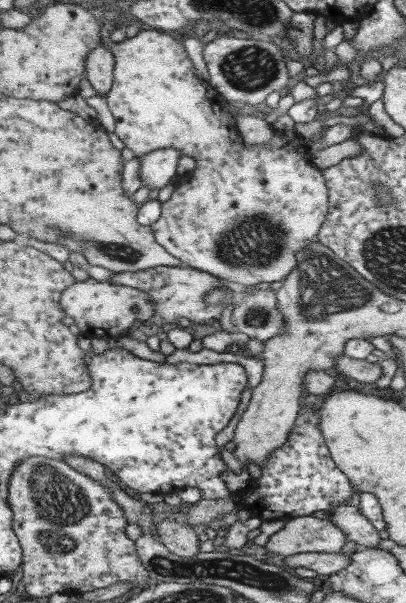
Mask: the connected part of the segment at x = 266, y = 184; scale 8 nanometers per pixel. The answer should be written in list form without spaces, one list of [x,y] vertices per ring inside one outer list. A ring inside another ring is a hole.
[[[154,28],[145,31],[142,30],[133,37],[126,38],[119,43],[111,42],[109,46],[117,60],[114,87],[111,93],[106,96],[108,108],[116,120],[114,133],[125,144],[125,147],[134,152],[137,157],[144,156],[149,152],[154,152],[159,149],[176,148],[176,150],[182,151],[184,155],[195,158],[197,162],[196,176],[192,176],[186,184],[176,187],[170,199],[166,203],[163,203],[161,219],[151,226],[155,231],[157,241],[168,252],[171,252],[180,258],[180,260],[186,262],[188,267],[208,272],[214,276],[218,276],[220,279],[226,279],[227,281],[232,281],[240,285],[256,287],[256,284],[260,284],[260,282],[270,283],[286,279],[294,270],[294,266],[299,264],[299,259],[297,258],[299,252],[302,249],[307,249],[307,246],[312,241],[319,241],[320,228],[322,228],[322,224],[327,220],[327,214],[330,212],[330,204],[328,204],[331,201],[330,190],[328,190],[327,179],[323,175],[323,171],[310,161],[313,154],[310,155],[303,152],[303,155],[300,155],[298,153],[300,148],[306,150],[306,142],[308,140],[301,140],[292,131],[282,136],[275,134],[274,139],[270,143],[262,145],[262,147],[248,147],[248,143],[244,142],[243,136],[240,136],[237,130],[234,114],[227,114],[226,108],[228,101],[217,95],[216,91],[208,83],[198,79],[198,76],[196,76],[196,66],[194,66],[192,58],[188,56],[188,52],[186,52],[182,41],[180,42],[165,31]],[[206,208],[210,210],[210,214],[204,214],[204,216],[210,216],[210,218],[206,218],[210,222],[208,222],[208,226],[200,226],[200,220],[204,220],[202,218],[202,210],[206,210]]]

